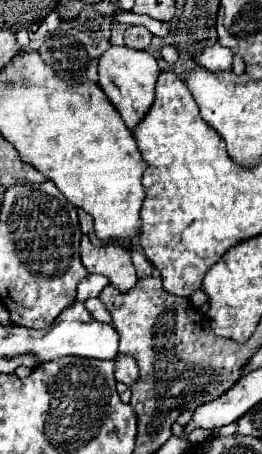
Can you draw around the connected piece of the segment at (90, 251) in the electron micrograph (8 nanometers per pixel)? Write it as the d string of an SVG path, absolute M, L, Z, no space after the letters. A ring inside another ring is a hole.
M84 235L80 241L80 257L88 273L102 273L120 291L130 291L138 277L130 253L120 245L92 245Z

